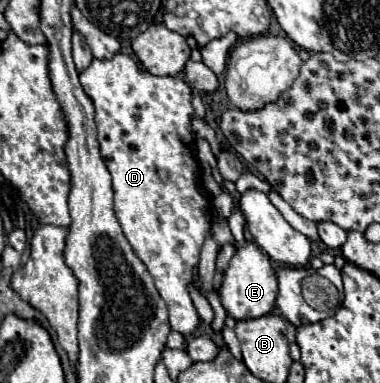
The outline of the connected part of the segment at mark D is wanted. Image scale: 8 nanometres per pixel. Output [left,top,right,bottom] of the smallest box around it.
[79,53,209,335]

